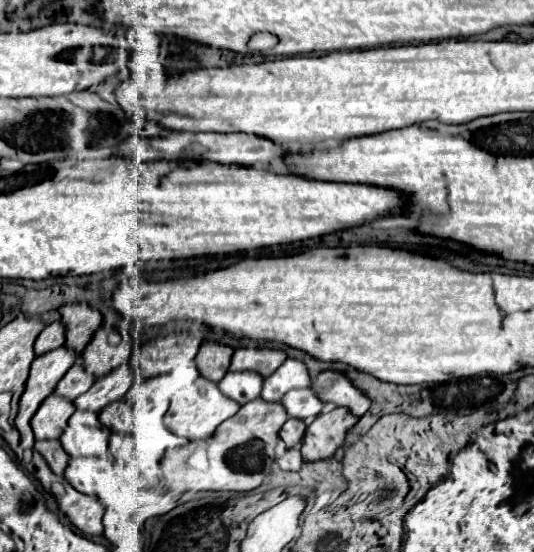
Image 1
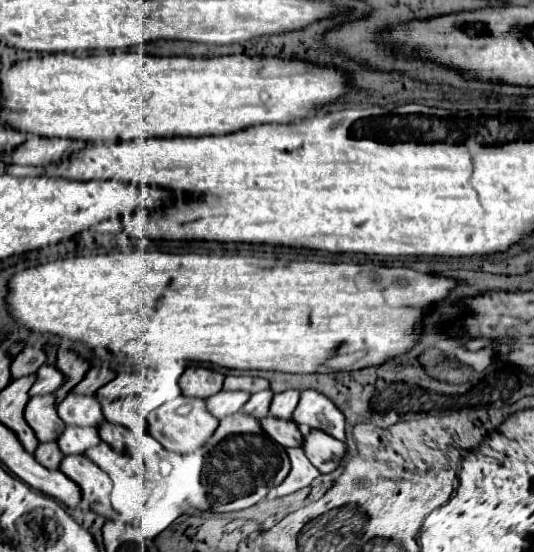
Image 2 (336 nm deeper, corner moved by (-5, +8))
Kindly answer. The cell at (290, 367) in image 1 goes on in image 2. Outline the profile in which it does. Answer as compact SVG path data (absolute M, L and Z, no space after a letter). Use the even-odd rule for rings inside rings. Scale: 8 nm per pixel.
M265 389L265 391L259 391L255 393L243 407L245 413L251 413L253 417L257 419L263 419L267 413L269 413L269 407L271 407L271 401L273 401L273 391L271 389Z

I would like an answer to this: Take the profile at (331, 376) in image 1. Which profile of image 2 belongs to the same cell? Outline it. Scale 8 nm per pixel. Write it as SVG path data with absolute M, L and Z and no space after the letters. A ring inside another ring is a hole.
M305 389L293 413L293 421L311 429L323 429L335 439L345 441L345 415L329 397L315 389Z

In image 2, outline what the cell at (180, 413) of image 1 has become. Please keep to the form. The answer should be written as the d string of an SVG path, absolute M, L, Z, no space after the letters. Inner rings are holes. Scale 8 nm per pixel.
M181 397L177 401L161 405L157 411L149 415L149 431L151 435L167 449L177 453L189 453L205 445L205 441L215 433L219 419L213 417L207 409L205 399L199 397Z

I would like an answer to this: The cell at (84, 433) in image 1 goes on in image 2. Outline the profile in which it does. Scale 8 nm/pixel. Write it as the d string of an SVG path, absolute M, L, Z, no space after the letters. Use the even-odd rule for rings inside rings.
M69 425L61 437L57 439L59 449L63 455L73 455L73 453L85 453L87 449L91 449L93 445L97 445L99 433L95 427L77 427L77 425Z

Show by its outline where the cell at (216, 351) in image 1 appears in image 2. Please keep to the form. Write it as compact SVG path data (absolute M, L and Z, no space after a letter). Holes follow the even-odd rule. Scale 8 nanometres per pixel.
M187 367L179 379L183 395L189 397L211 397L223 389L225 375L207 367Z

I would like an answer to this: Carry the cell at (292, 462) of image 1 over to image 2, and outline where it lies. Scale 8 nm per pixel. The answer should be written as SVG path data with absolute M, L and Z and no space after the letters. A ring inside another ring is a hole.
M297 447L295 453L289 453L289 459L291 459L291 471L289 471L287 479L275 489L275 495L279 495L279 497L289 495L289 493L293 493L297 489L303 489L303 487L311 485L311 481L319 475L319 471L307 459L307 455L305 455L305 451L301 447Z

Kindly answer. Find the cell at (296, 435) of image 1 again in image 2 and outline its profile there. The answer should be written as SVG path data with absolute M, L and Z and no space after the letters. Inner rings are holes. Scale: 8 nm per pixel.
M269 415L261 419L261 427L265 429L265 433L269 433L269 437L273 437L273 441L277 441L283 447L303 445L303 435L295 421L285 421L285 419Z

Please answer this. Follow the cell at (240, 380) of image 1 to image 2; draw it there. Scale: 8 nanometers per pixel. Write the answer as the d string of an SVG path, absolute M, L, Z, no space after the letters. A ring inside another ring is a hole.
M219 391L207 399L207 405L215 417L223 419L227 415L241 411L241 407L249 401L249 397L251 397L251 393L247 393L247 391Z

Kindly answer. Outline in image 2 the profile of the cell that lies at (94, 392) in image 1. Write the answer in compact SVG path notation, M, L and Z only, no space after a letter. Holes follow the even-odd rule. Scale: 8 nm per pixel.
M73 391L67 393L67 397L57 405L57 413L61 413L61 419L65 425L89 425L97 427L97 423L103 421L99 397L89 395L77 395Z

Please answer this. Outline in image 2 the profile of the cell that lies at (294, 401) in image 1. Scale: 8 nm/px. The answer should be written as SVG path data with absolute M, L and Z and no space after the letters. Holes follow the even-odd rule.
M289 389L289 391L283 391L279 393L275 399L273 399L273 405L269 409L269 415L273 417L281 417L281 419L291 419L293 417L293 411L299 403L299 391L297 389Z

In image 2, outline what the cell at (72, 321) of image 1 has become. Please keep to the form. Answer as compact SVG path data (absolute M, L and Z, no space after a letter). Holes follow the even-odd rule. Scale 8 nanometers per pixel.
M59 349L59 353L57 353L57 369L67 377L65 385L55 393L57 401L63 401L65 395L85 377L85 373L89 369L89 361L85 361L83 357L79 357L77 353L73 353L69 349Z

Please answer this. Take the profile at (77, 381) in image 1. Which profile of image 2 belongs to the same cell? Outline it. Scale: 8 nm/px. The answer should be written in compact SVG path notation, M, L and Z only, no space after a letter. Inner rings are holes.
M41 365L37 371L37 381L31 387L31 395L55 393L65 383L65 375L55 365Z

